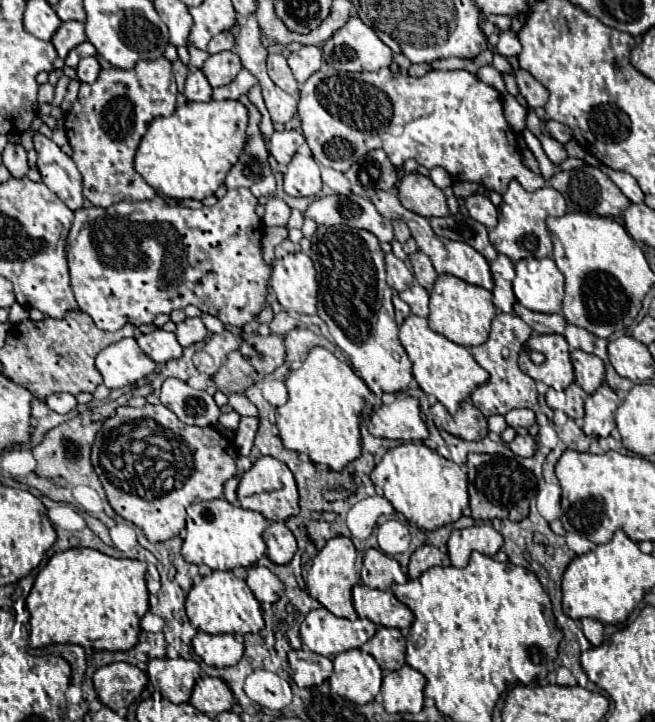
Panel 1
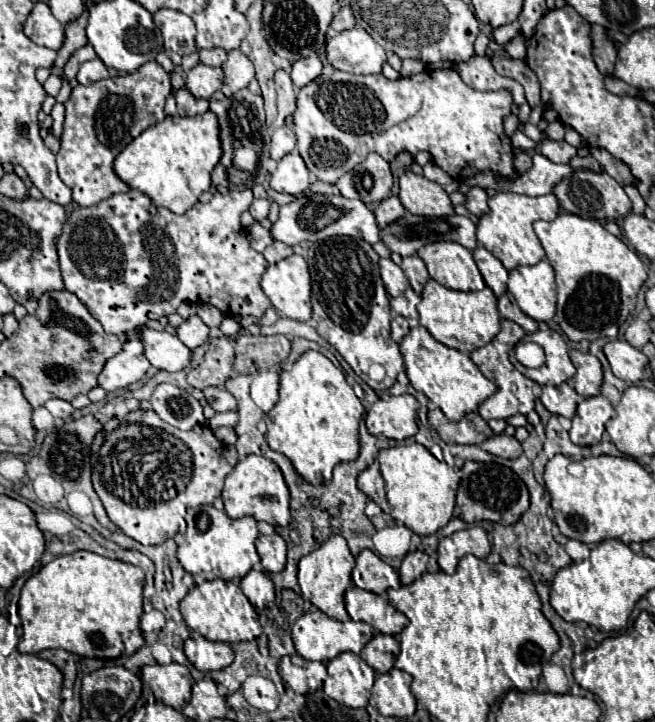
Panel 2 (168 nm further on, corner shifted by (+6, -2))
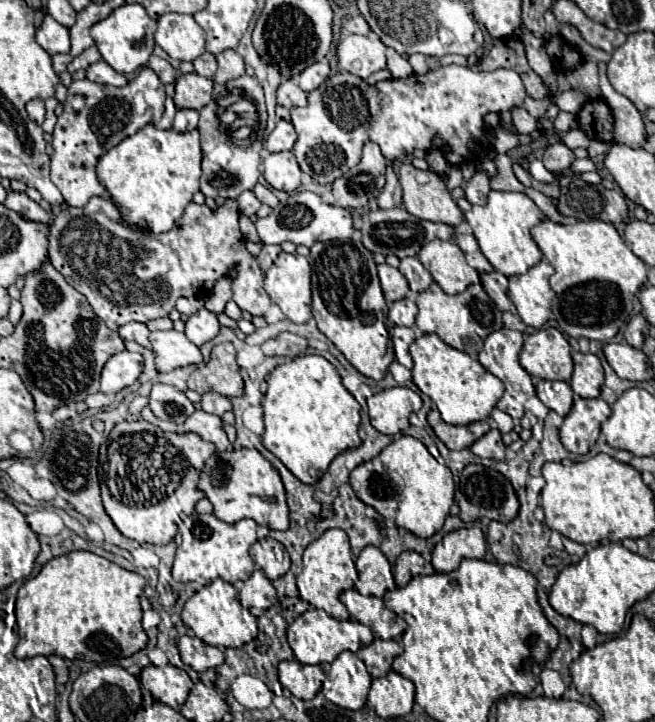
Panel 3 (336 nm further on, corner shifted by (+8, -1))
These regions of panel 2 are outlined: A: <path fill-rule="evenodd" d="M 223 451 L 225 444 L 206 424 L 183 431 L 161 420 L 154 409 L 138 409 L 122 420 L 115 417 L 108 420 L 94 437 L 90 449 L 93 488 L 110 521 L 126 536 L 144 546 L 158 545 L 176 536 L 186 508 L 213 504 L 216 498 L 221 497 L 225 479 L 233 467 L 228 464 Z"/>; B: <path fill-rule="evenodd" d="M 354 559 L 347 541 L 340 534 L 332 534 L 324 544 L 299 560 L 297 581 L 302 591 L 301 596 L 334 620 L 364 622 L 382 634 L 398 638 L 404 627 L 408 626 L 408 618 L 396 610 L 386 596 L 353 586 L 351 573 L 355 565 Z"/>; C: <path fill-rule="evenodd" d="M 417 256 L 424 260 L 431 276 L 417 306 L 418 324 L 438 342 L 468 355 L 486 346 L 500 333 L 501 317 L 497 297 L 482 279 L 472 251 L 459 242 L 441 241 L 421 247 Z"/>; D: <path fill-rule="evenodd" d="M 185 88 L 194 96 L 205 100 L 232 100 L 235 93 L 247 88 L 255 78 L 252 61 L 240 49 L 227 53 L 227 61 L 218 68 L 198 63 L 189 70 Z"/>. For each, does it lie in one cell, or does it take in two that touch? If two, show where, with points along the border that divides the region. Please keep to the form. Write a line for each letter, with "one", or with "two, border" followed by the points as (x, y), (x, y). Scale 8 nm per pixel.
A: one
B: two, border (353, 586), (343, 595), (344, 607), (351, 618)
C: two, border (431, 279), (433, 278), (451, 289), (476, 290), (486, 286)
D: two, border (221, 66), (223, 72), (222, 83), (210, 97), (212, 99)

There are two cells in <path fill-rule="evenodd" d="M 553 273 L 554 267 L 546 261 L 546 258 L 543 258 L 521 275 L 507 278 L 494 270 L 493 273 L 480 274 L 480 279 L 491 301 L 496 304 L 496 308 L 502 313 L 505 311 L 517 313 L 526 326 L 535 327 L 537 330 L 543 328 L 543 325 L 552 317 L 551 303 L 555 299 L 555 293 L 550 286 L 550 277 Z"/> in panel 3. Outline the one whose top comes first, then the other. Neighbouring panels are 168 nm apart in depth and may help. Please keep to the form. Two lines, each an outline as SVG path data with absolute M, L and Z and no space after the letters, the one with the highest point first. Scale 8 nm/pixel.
M543 258L521 275L509 277L508 297L514 303L516 313L526 326L543 328L552 317L551 303L555 299L550 286L554 267Z
M494 270L493 273L480 274L480 279L491 301L496 304L496 308L502 313L505 311L516 313L514 303L508 297L509 278Z

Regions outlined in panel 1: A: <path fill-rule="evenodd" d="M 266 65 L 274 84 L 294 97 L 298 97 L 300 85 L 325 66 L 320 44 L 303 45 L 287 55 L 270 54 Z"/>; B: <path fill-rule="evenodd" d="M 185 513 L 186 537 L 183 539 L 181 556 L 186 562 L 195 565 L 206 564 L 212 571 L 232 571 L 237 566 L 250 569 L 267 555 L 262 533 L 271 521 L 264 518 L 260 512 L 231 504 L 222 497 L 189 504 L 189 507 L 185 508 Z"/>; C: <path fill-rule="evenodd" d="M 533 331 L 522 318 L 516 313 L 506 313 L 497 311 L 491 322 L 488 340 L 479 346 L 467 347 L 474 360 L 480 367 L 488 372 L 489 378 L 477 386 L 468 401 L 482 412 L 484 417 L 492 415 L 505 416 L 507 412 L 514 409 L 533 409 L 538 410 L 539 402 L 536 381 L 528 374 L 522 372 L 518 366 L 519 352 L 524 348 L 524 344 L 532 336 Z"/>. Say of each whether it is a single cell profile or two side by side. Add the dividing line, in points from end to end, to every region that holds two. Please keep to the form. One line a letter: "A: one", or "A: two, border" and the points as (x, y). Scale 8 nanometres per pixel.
A: two, border (287, 55), (286, 61), (299, 85)
B: one
C: one

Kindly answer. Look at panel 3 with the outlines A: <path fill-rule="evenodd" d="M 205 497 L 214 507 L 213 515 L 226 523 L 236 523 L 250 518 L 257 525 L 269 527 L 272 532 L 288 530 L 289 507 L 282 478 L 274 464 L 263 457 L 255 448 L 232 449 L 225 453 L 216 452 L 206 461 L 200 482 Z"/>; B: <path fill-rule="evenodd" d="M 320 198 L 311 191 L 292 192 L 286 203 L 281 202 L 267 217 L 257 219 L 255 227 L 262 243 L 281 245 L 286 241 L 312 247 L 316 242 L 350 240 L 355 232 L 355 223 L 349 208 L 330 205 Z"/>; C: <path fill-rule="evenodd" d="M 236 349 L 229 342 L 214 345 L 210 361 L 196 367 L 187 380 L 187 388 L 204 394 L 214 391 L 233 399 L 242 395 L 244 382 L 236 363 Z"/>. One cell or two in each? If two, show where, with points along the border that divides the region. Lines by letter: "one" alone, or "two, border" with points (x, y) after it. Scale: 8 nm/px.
A: one
B: one
C: one

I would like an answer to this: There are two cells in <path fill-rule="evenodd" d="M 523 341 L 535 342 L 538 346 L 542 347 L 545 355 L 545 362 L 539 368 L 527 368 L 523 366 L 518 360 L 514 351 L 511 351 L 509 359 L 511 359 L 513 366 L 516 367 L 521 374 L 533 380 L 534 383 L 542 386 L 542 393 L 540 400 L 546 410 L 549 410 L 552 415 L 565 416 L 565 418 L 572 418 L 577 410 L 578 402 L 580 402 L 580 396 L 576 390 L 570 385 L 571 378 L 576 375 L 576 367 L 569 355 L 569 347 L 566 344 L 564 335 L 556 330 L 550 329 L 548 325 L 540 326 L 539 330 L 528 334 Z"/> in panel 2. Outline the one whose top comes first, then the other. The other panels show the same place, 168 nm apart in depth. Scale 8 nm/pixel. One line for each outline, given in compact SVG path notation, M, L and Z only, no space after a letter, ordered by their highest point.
M542 325L539 330L523 338L523 341L535 342L541 346L546 354L546 361L539 368L527 368L516 360L514 351L511 351L509 359L516 370L540 386L558 386L564 382L570 383L571 378L576 375L576 367L570 358L569 347L562 333L550 329L548 325Z
M564 382L558 386L542 386L540 400L546 410L552 415L572 418L577 410L580 396L570 383Z

